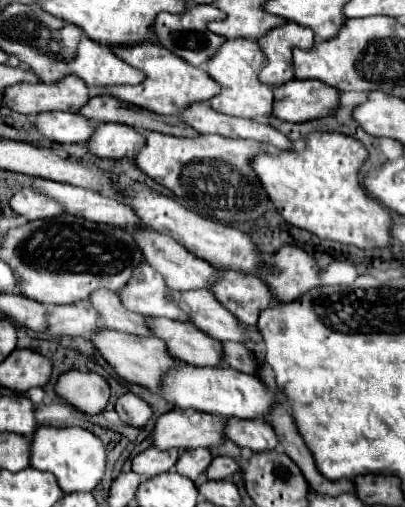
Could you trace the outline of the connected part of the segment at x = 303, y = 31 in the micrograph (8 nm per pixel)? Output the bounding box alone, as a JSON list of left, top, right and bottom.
[257,23,315,85]

